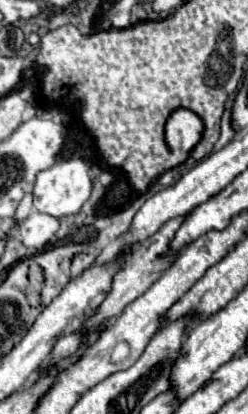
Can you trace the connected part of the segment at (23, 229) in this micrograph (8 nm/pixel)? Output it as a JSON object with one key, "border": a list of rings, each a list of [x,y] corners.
{"border":[[[34,211],[28,219],[20,225],[20,239],[26,247],[32,249],[44,249],[46,243],[50,243],[60,227],[60,221],[56,217],[48,217],[46,213]]]}

